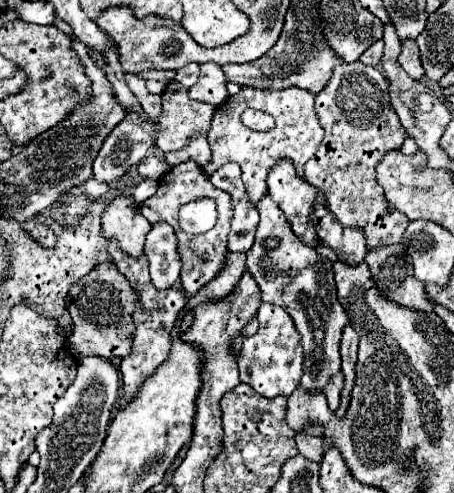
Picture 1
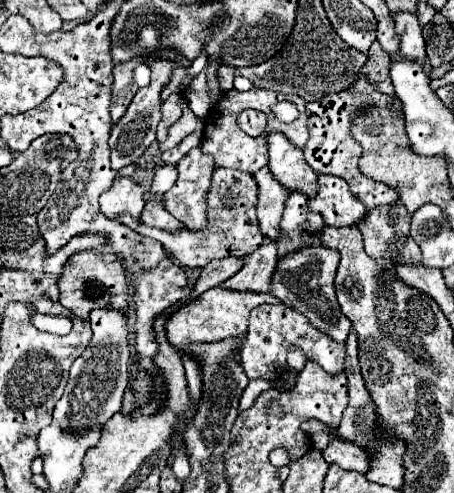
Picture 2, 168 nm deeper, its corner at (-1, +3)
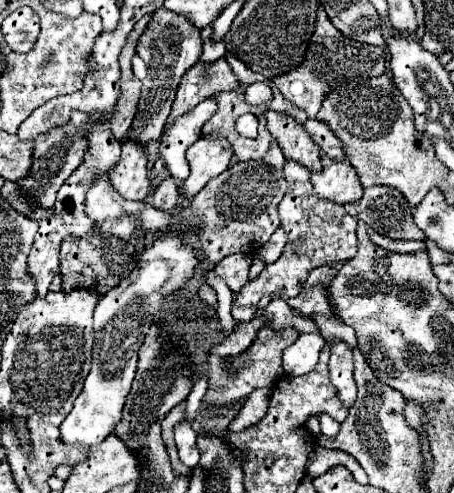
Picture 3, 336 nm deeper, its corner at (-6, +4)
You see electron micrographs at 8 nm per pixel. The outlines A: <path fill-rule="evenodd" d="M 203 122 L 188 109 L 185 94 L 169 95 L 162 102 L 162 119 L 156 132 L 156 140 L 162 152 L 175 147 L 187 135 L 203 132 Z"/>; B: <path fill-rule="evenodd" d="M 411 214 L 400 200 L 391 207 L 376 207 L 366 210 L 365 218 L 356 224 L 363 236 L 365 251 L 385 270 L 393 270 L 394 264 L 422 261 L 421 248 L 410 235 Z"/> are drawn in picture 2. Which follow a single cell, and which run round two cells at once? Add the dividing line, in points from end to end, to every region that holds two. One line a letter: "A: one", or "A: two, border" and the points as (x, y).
A: two, border (184, 100), (181, 104), (180, 116), (168, 129), (166, 137), (159, 142)
B: one

